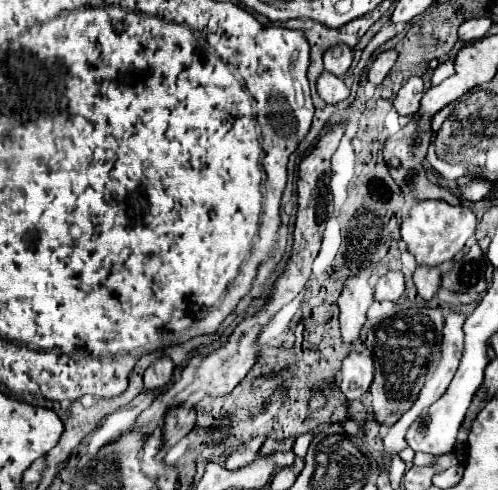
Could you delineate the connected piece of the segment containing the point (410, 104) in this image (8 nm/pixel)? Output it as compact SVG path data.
M419 76L409 78L409 80L403 84L403 88L397 92L395 100L393 100L395 110L397 110L401 116L409 116L409 114L417 112L419 100L421 100L421 96L423 96L423 90L425 90L423 78L419 78Z

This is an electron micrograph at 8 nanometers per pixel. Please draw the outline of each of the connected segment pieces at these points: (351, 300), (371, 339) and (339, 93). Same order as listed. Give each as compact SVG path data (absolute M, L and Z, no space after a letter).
M363 268L345 282L343 294L339 298L339 322L341 322L341 340L353 344L359 340L359 332L365 324L365 312L373 302L373 288L369 286L369 276L373 268Z
M413 308L403 310L377 326L369 328L365 346L371 350L375 360L375 380L371 384L375 420L383 426L393 426L417 400L427 370L439 360L441 352L441 330L443 310L441 308Z
M323 72L323 76L317 80L317 94L325 100L325 104L337 104L347 100L349 88L341 78L331 76L329 72Z

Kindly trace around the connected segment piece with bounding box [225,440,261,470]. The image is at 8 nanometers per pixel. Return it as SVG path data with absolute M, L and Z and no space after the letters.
M251 440L249 446L251 446L251 450L245 450L245 452L233 452L233 454L227 458L225 468L227 468L227 470L237 470L237 468L243 468L243 466L251 464L251 462L257 458L261 440Z

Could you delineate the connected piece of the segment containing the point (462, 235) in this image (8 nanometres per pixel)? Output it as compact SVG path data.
M445 200L417 202L401 224L401 238L407 250L415 256L417 266L439 266L463 250L467 240L475 234L475 214L467 206L451 206Z

